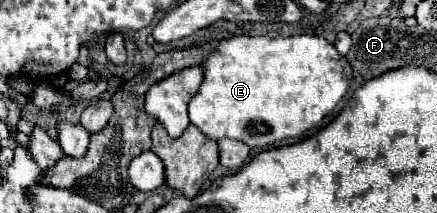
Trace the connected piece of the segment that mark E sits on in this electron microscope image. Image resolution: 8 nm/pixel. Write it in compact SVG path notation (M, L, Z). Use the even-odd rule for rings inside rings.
M317 35L225 39L203 69L205 79L189 103L191 123L215 141L229 137L259 149L319 127L353 79L349 61Z

